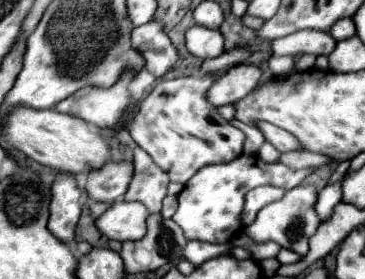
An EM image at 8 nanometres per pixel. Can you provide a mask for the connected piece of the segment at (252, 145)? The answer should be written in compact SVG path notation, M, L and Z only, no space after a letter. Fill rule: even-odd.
M232 120L230 122L233 126L237 127L246 135L246 139L243 146L243 153L246 155L255 154L261 145L265 142L265 138L262 133L252 126L242 123L238 120Z

